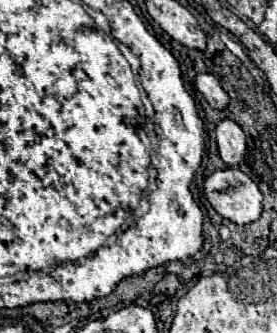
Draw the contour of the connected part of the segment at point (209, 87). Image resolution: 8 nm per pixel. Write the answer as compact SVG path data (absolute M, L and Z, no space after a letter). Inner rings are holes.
M199 73L195 77L195 87L197 87L197 91L203 93L207 103L211 107L215 107L215 109L223 109L229 103L227 93L221 89L219 81L213 75L209 75L209 73Z

